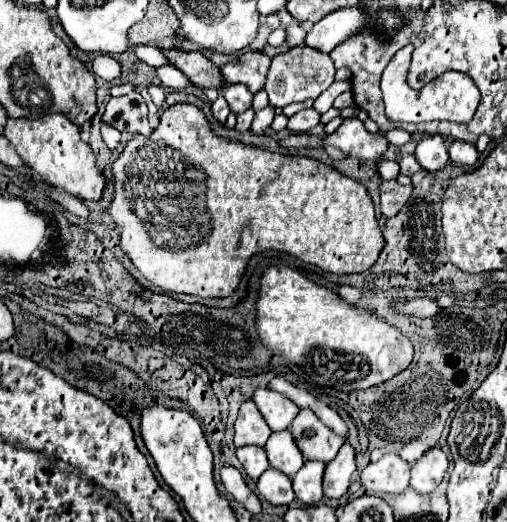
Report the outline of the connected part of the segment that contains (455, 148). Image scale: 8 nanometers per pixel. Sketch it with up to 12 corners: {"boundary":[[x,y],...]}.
{"boundary":[[451,142],[449,156],[457,166],[473,166],[479,152],[473,144]]}

